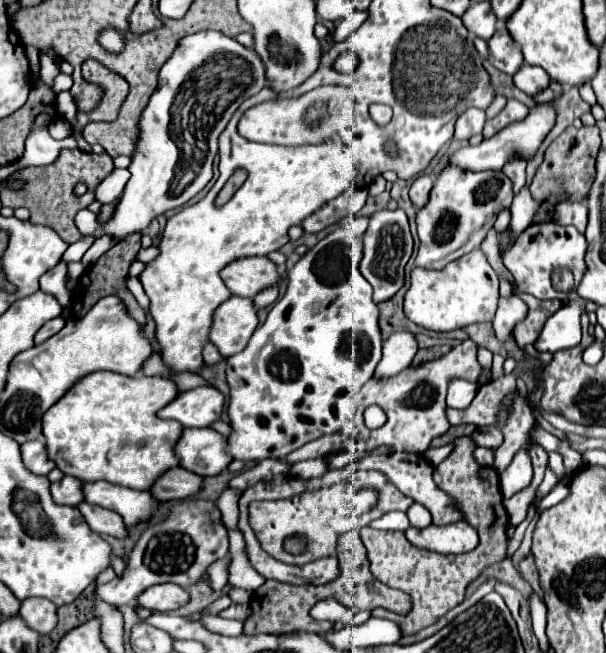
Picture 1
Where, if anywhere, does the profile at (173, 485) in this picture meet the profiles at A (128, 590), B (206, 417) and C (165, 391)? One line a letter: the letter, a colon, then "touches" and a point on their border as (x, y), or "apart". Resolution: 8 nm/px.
A: touches (186, 497)
B: apart
C: touches (161, 474)

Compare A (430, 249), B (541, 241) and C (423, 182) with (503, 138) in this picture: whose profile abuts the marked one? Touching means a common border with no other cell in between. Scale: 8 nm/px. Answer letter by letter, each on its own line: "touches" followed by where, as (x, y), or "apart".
A: touches (471, 170)
B: apart
C: apart

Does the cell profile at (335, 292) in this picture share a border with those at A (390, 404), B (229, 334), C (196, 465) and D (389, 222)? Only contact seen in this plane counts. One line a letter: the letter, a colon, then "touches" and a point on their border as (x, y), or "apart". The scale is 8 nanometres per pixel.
A: touches (307, 442)
B: touches (247, 343)
C: touches (227, 449)
D: touches (363, 275)

